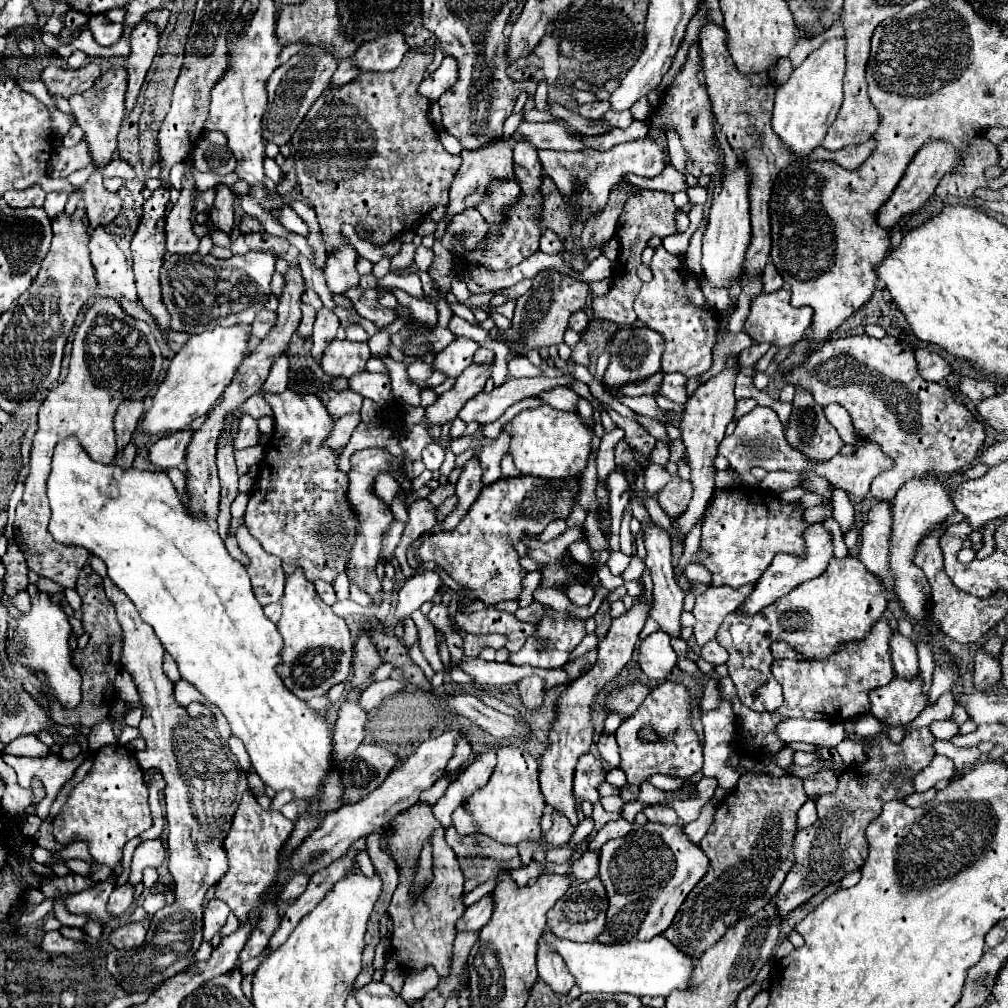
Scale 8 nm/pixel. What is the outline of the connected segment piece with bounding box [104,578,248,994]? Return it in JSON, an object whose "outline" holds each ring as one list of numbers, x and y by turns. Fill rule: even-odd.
{"outline":[[104,580,104,590,106,596,114,602,118,622,122,626,122,666,126,672,130,672,136,690,140,694,142,702,142,720,138,724,140,736,146,740,144,752,136,752,138,764,142,770,158,768,162,770,162,776,166,780,164,788,164,798,166,798,166,818,168,818,168,868,176,880,176,902,170,906,160,908,150,922,150,930,146,936,146,942,140,948,134,950,110,950,106,960,108,960,108,972,118,980,118,984,128,992,142,992,152,988,164,978,172,978,180,974,186,966,192,964,194,954,198,952,202,940,202,912,204,912,204,896,206,892,216,886,222,876,228,872,228,860,226,860,226,850,222,850,222,840,226,838,226,832,230,830,230,820,234,818,234,812,238,810,238,804,242,800,244,790,248,790,246,782,246,772,240,768,236,756,228,748,226,740,218,736,216,730,206,726,200,718,192,718,180,702,174,700,174,682,168,680,168,676,162,670,162,656,164,648,160,640,156,638,154,630,138,616,138,610,134,604,128,600,128,596,110,580]]}

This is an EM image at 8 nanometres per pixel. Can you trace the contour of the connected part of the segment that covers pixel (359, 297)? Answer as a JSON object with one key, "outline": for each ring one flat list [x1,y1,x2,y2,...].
{"outline":[[354,288,354,290,348,290,346,296,354,302,354,308,360,316,368,318,370,322,374,322,378,328,382,326,388,326,392,322,398,320,398,314,396,310,390,310,390,308,382,308,376,300,376,290,364,290,364,288]]}

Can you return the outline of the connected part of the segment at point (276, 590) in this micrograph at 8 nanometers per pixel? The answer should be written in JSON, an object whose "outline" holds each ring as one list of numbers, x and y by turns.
{"outline":[[240,524,236,528,236,540,240,548,250,556,250,564,246,566,246,572,250,574,254,594,262,606,278,602,284,592,286,574,282,570,282,560,278,556,266,552,254,536,250,536,246,524]]}

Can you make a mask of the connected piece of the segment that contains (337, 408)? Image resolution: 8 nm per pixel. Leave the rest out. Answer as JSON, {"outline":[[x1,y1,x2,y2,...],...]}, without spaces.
{"outline":[[320,390,318,398,324,402,324,406,328,408,332,418,350,414,350,412,358,412,362,406,362,396,352,392,352,390,344,390,344,392,336,392,336,390]]}

